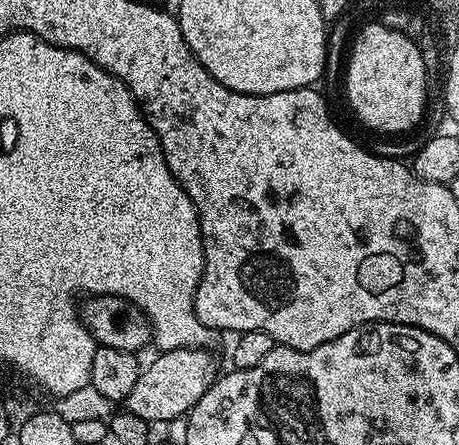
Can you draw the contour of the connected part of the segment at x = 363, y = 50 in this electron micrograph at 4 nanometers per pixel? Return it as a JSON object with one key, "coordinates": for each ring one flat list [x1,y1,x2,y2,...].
{"coordinates":[[380,23,362,27,349,53,349,66,345,69,345,93,349,96,350,107,367,128,378,129,381,133,405,133,415,128,425,113,425,80,427,74,421,50,410,37,404,37,399,31]]}

